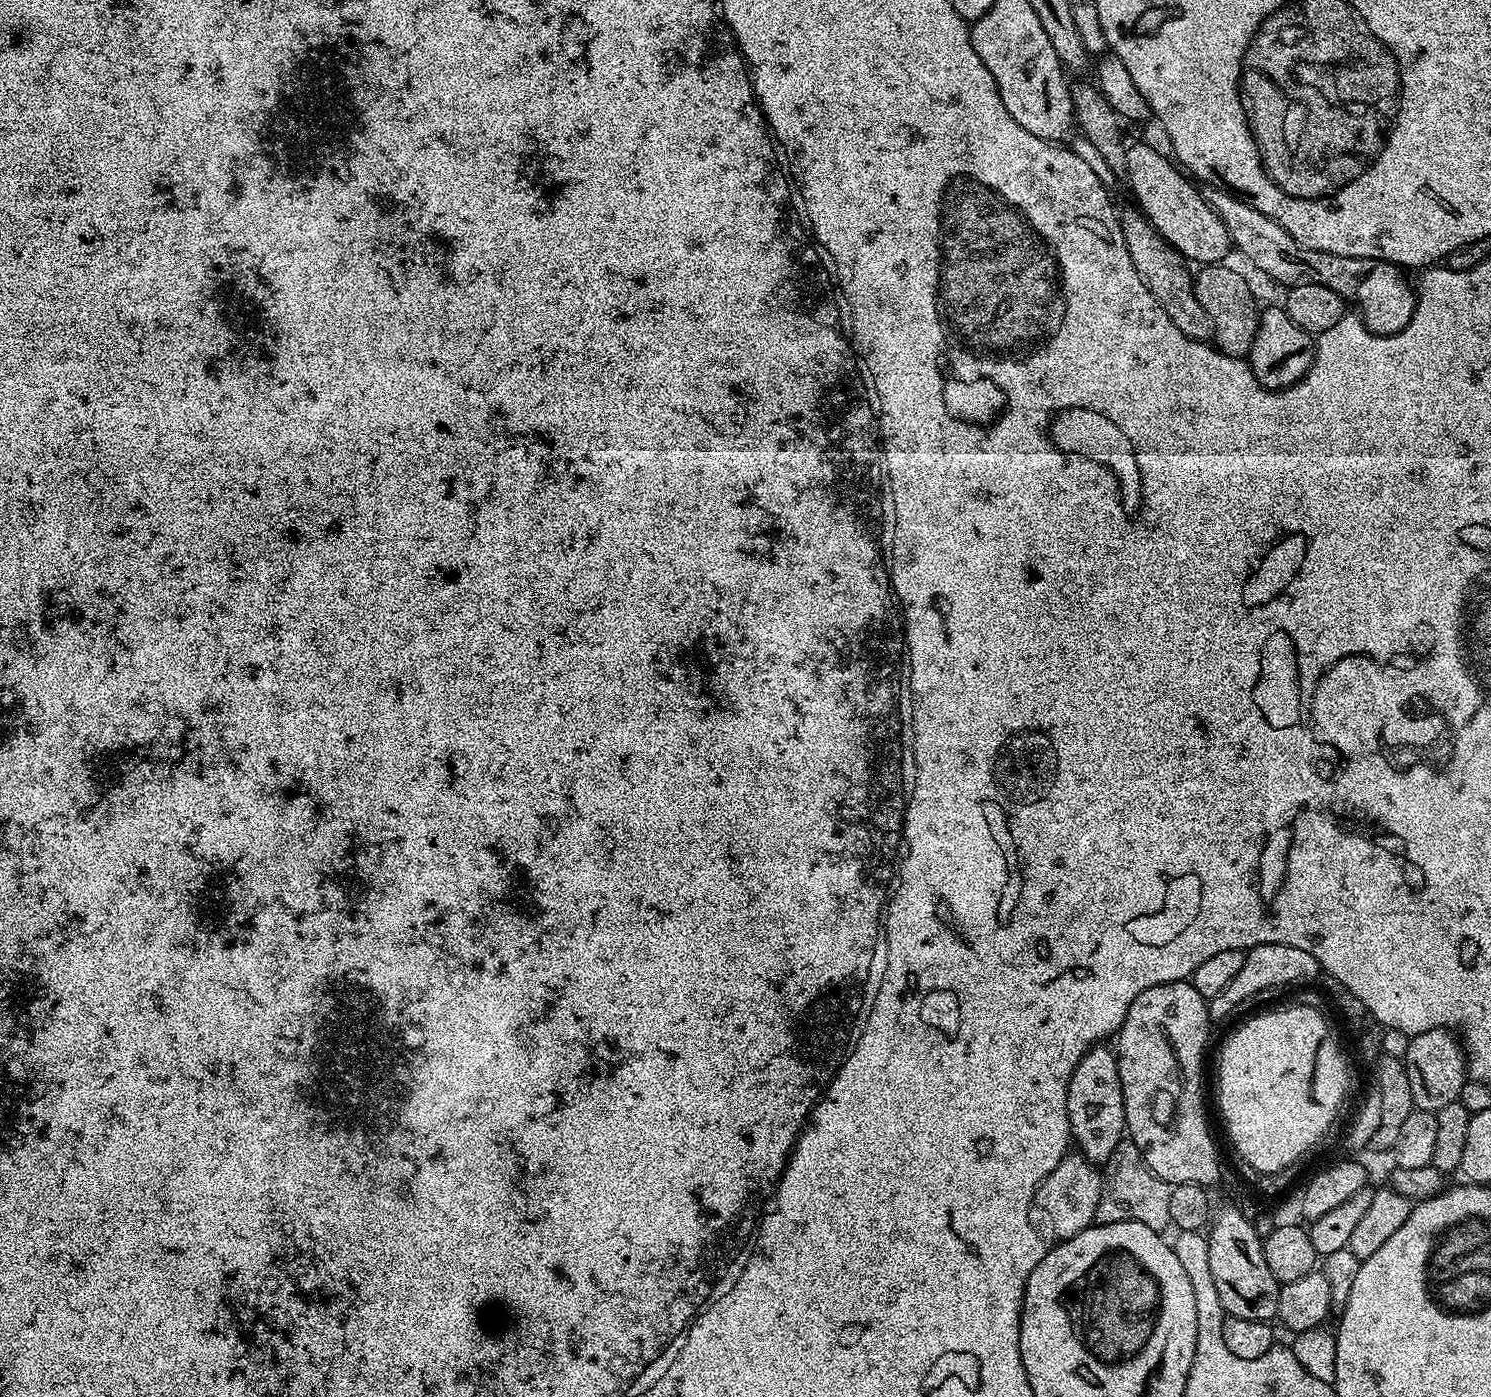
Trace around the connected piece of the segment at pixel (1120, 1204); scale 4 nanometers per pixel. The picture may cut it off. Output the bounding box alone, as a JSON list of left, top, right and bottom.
[1095,1138,1172,1233]

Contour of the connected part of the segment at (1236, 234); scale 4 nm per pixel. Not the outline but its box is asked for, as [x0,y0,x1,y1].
[1203,186,1373,297]

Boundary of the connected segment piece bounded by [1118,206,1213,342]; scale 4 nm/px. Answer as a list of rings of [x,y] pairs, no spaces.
[[[1121,207],[1119,209],[1118,227],[1122,230],[1122,238],[1126,242],[1126,250],[1130,250],[1130,262],[1134,262],[1134,270],[1138,270],[1138,278],[1142,278],[1146,290],[1150,290],[1150,294],[1154,294],[1154,298],[1160,303],[1162,310],[1166,310],[1170,322],[1174,322],[1174,326],[1178,326],[1178,330],[1182,330],[1182,334],[1186,334],[1186,338],[1203,340],[1205,342],[1211,341],[1213,334],[1210,316],[1206,314],[1206,310],[1202,310],[1202,302],[1198,302],[1198,298],[1194,294],[1194,286],[1192,285],[1194,276],[1191,271],[1188,273],[1189,265],[1179,252],[1175,252],[1175,250],[1164,241],[1162,234],[1158,234],[1156,227],[1144,217],[1139,207],[1131,207],[1132,208]]]

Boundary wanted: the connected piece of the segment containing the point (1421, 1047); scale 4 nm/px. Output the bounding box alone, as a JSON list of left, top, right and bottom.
[1402,1028,1466,1113]

